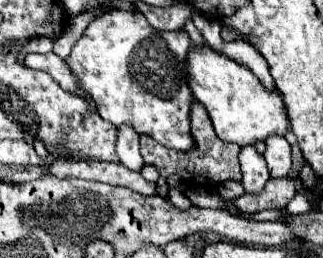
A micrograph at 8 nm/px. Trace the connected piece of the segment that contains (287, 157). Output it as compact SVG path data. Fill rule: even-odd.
M271 135L265 139L265 161L269 165L271 177L285 177L291 169L291 147L285 137Z

